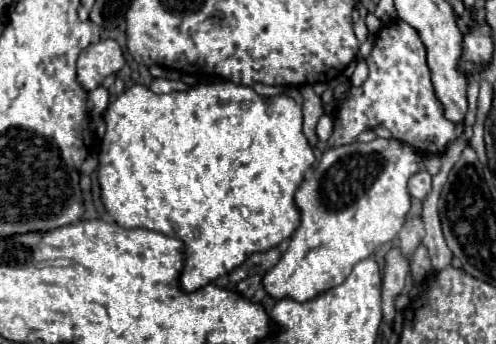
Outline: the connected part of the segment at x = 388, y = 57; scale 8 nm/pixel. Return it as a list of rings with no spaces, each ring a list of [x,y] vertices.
[[[397,20],[395,24],[383,26],[377,32],[375,46],[367,58],[367,66],[369,66],[369,78],[363,82],[361,88],[351,86],[351,96],[345,100],[345,104],[341,104],[341,108],[335,114],[333,134],[327,142],[331,148],[355,142],[355,138],[363,130],[369,130],[373,126],[385,126],[393,134],[393,138],[403,140],[411,144],[413,148],[417,148],[421,154],[429,156],[429,154],[441,154],[451,140],[463,134],[463,126],[453,124],[451,120],[445,120],[445,110],[441,108],[441,102],[437,100],[437,96],[433,96],[433,82],[429,76],[429,66],[425,64],[425,44],[421,44],[421,36],[417,36],[417,30],[413,26],[401,20]]]

